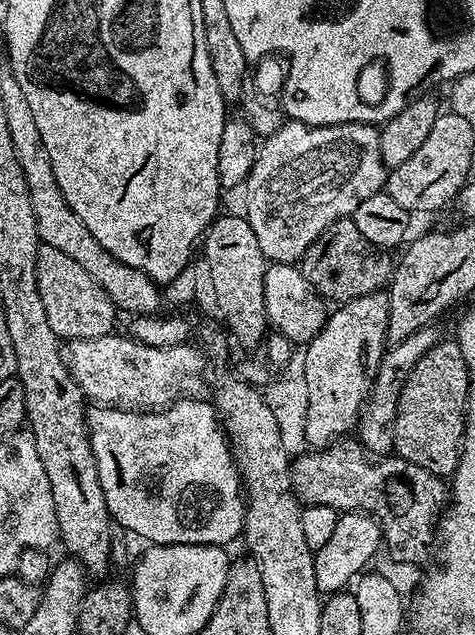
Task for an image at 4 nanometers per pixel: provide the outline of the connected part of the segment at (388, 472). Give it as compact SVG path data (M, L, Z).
M340 439L326 449L307 452L311 453L296 456L291 463L291 488L304 506L328 505L375 518L395 561L419 561L430 549L432 552L433 534L449 501L449 485L444 478L398 455L372 459L355 439Z

